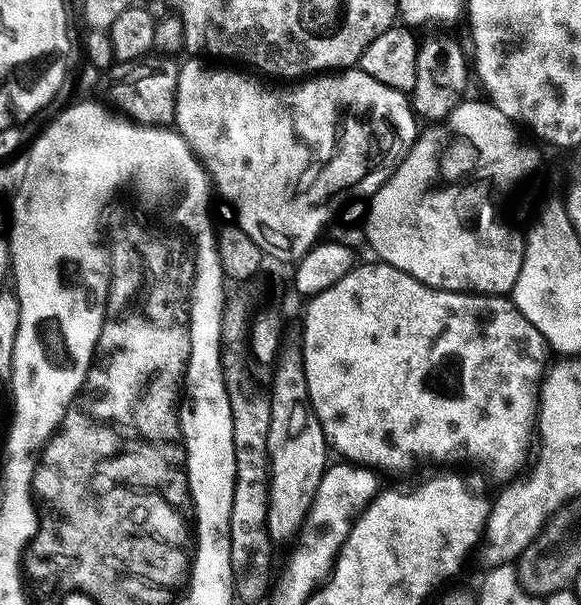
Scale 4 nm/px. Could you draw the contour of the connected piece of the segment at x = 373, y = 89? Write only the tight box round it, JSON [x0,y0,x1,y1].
[175,60,420,259]

